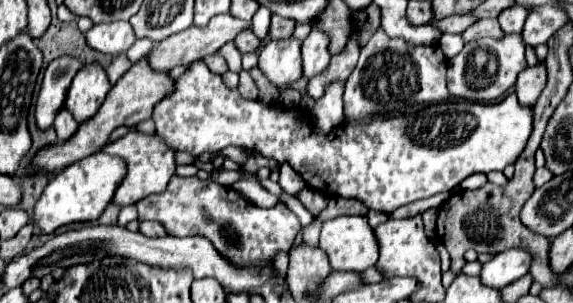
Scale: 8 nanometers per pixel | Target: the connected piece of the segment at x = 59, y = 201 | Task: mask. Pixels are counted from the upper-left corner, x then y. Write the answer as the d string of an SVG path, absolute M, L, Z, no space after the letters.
M96 152L80 162L66 166L64 170L56 172L46 184L42 196L34 206L32 224L44 234L52 234L58 226L64 226L64 224L96 220L112 200L114 190L122 182L124 174L126 174L124 160L104 152Z

